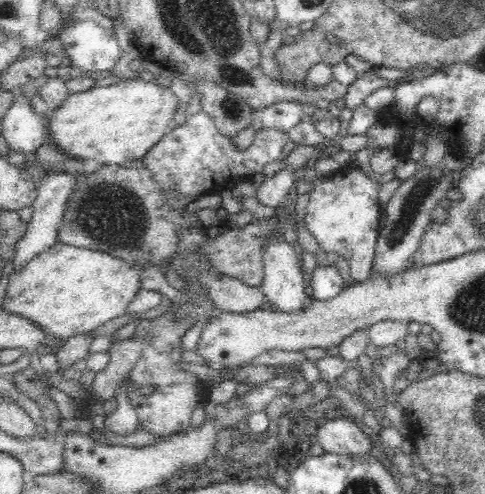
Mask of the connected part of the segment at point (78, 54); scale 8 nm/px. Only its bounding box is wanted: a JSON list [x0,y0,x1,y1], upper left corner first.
[58,21,120,72]

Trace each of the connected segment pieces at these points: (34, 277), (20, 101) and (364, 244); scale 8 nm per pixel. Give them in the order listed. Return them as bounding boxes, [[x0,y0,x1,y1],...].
[[1,242,142,340],[1,90,45,156],[304,167,383,282]]

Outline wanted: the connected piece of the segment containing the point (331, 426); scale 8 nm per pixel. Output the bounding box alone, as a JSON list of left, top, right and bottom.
[316,414,371,458]

